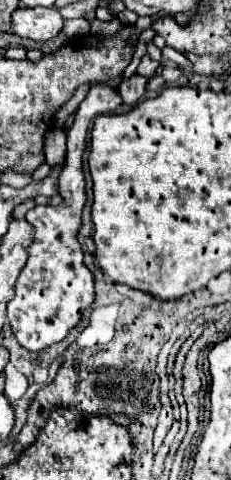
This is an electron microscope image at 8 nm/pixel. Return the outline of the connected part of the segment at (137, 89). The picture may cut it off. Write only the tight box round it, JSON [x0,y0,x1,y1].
[119,74,149,104]

